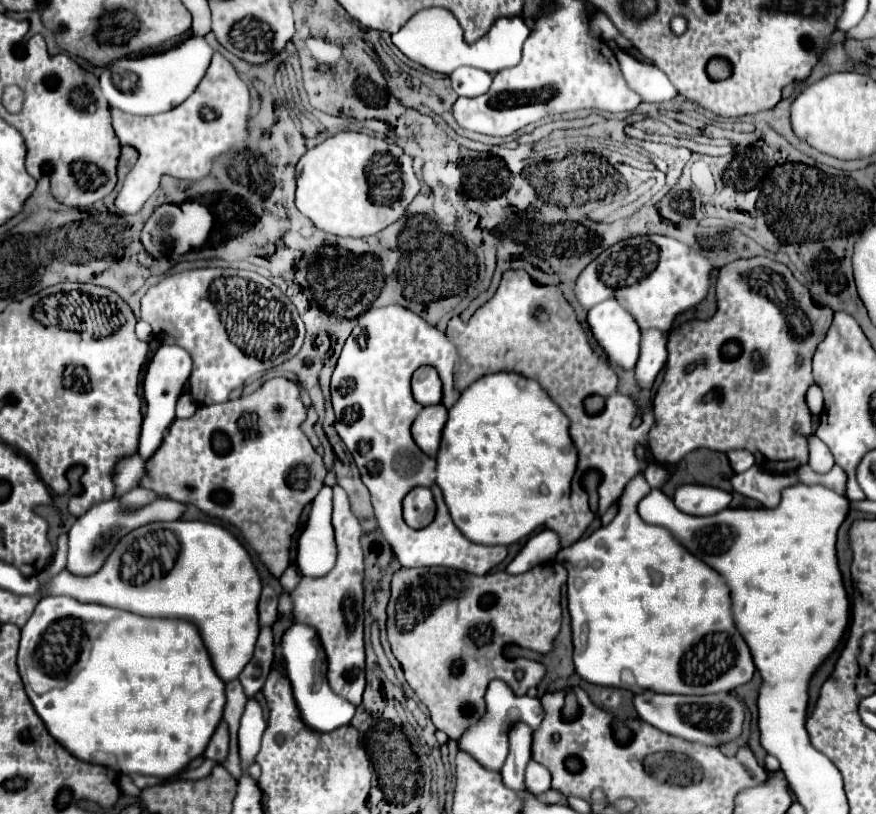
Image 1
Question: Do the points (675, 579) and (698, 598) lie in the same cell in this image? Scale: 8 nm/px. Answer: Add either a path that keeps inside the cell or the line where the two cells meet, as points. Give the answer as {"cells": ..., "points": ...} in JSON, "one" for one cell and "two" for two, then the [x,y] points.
{"cells":"one","points":[[689,582]]}

